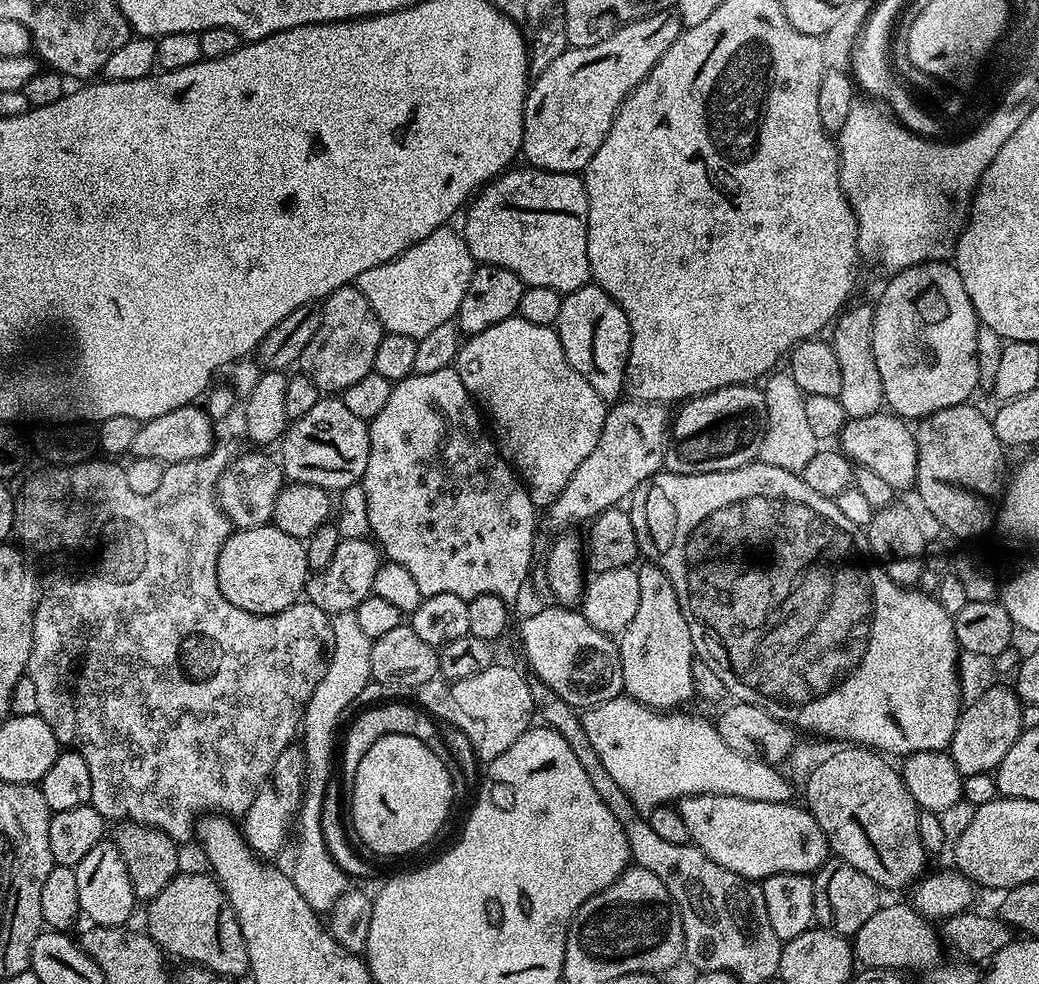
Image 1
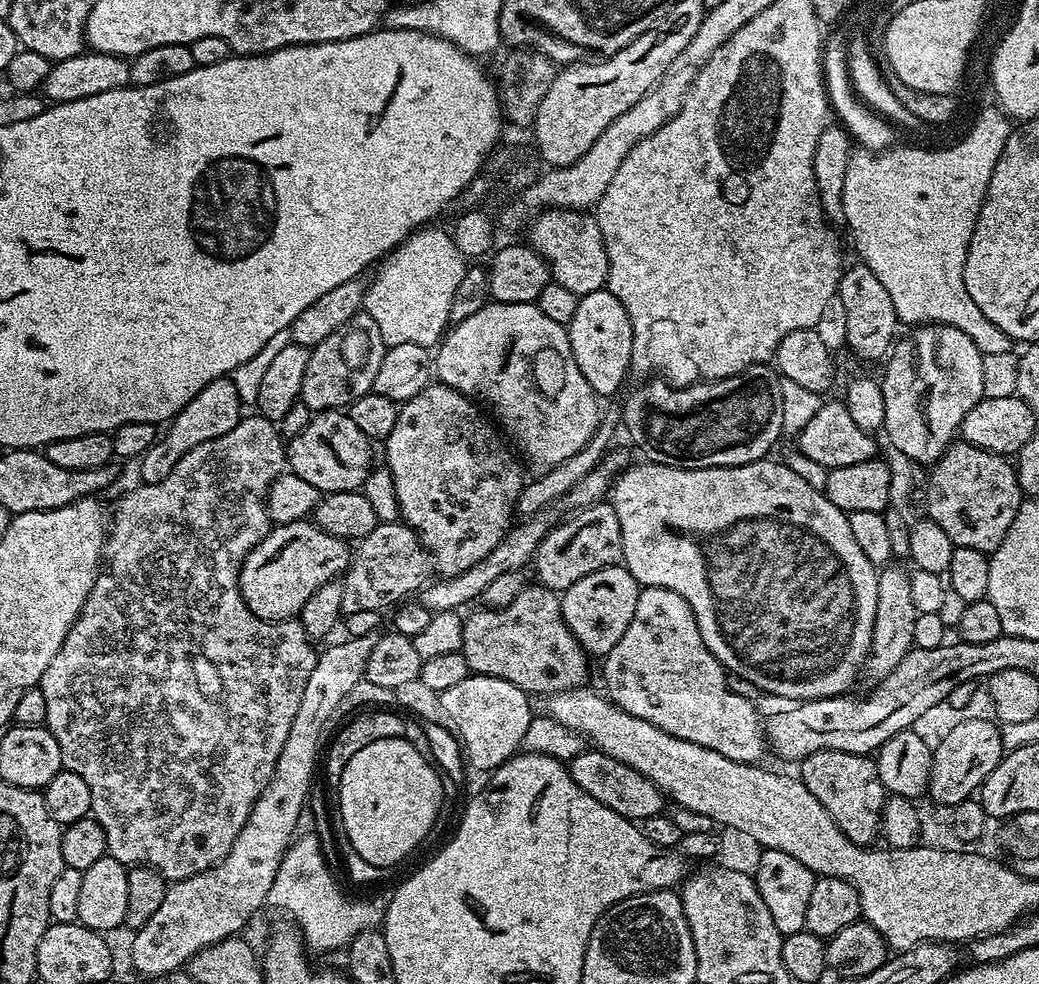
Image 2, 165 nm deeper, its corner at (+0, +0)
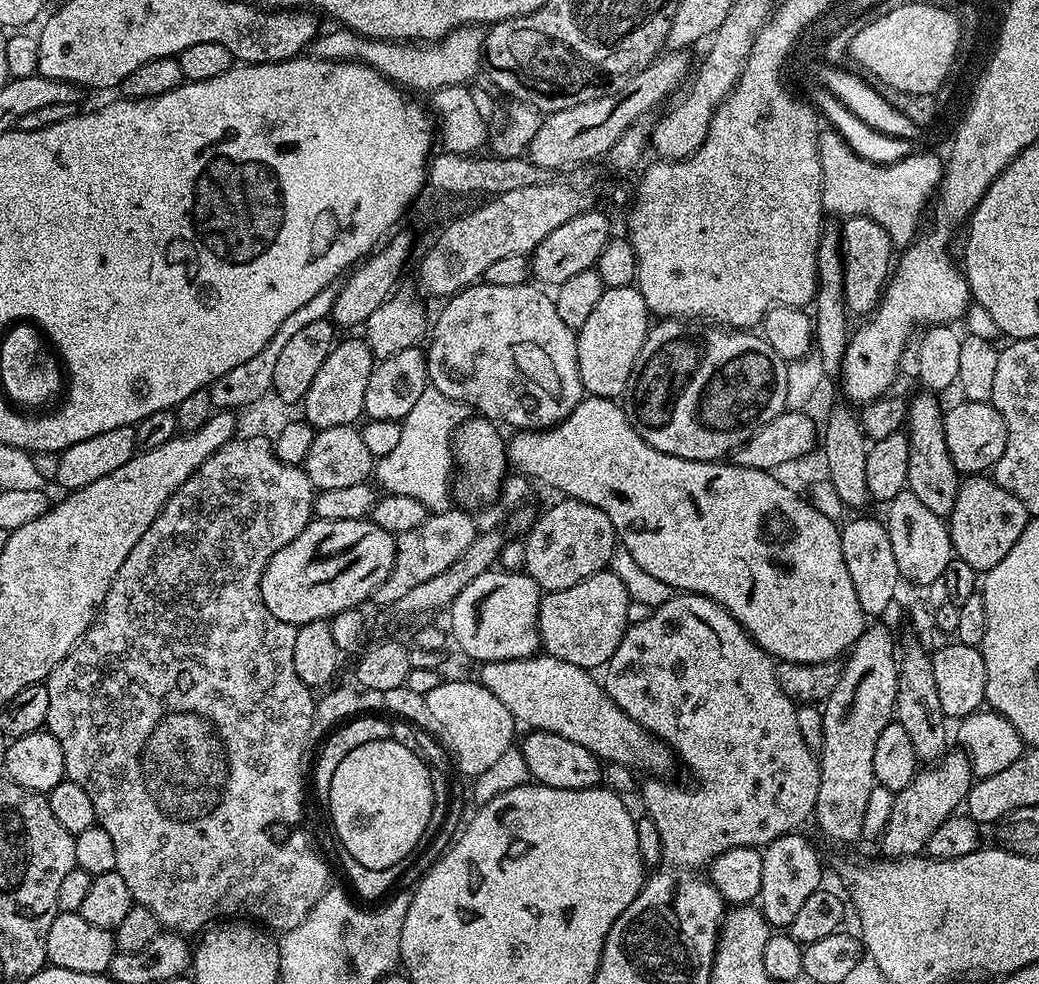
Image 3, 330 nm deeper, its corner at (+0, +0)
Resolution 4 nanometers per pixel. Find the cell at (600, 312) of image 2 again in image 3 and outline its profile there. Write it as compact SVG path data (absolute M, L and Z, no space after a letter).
M635 286L605 288L602 298L594 305L590 318L576 332L576 357L578 374L589 396L623 397L630 370L642 350L642 342L648 336L650 313L646 298L642 298Z

